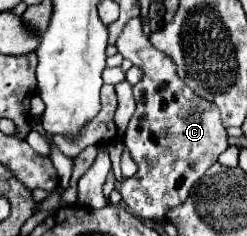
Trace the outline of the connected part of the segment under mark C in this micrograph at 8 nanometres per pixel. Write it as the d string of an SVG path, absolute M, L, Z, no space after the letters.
M140 18L128 20L116 40L118 52L144 70L142 82L134 86L136 112L126 130L126 146L140 166L136 176L122 180L120 194L126 206L146 220L164 218L166 210L180 206L190 188L228 148L228 134L222 126L216 104L194 96L176 74L174 62L156 50L142 30Z

